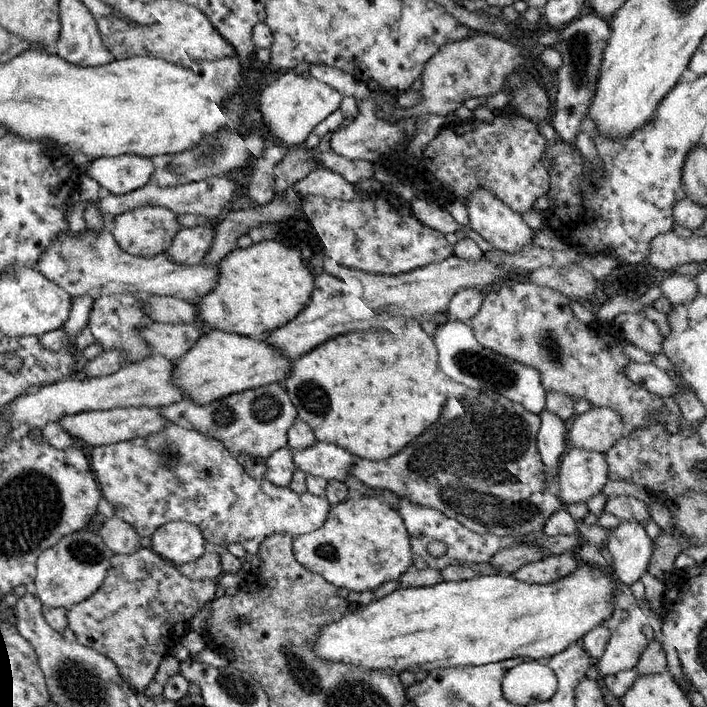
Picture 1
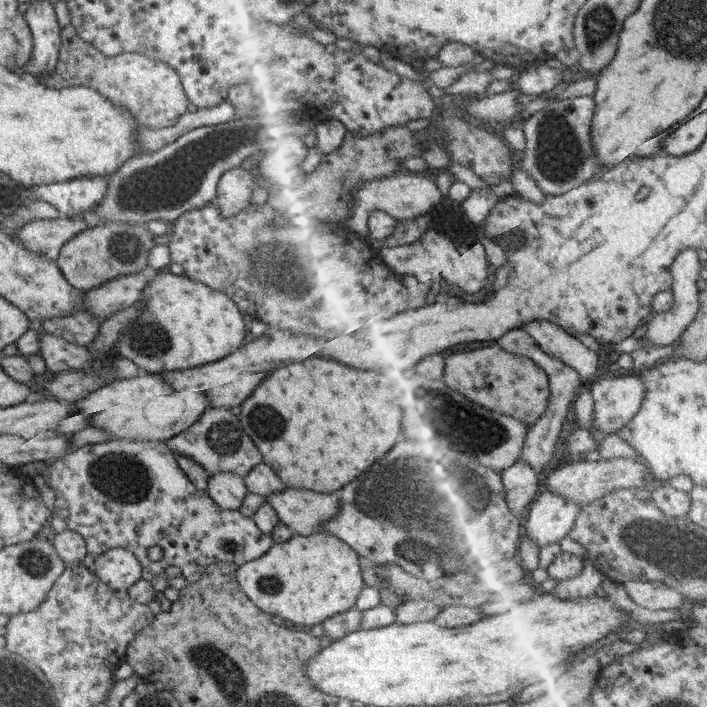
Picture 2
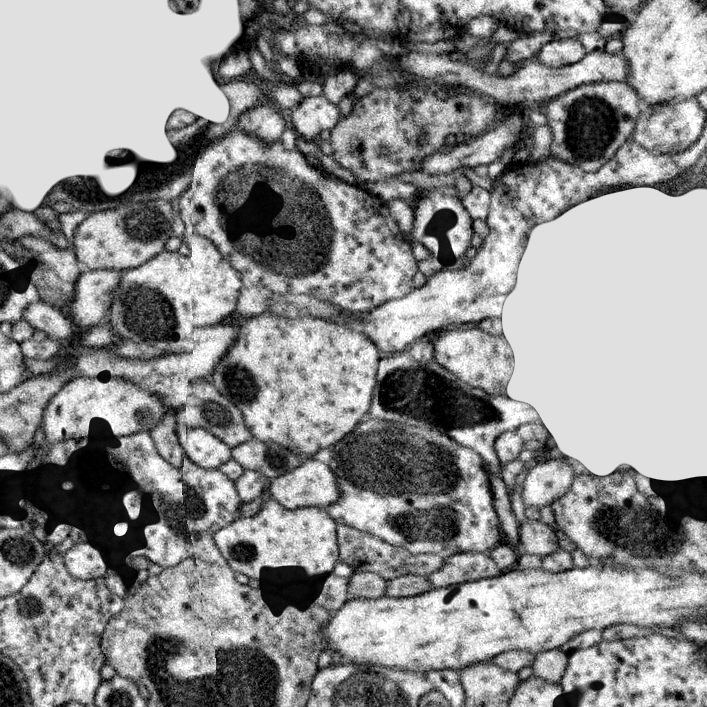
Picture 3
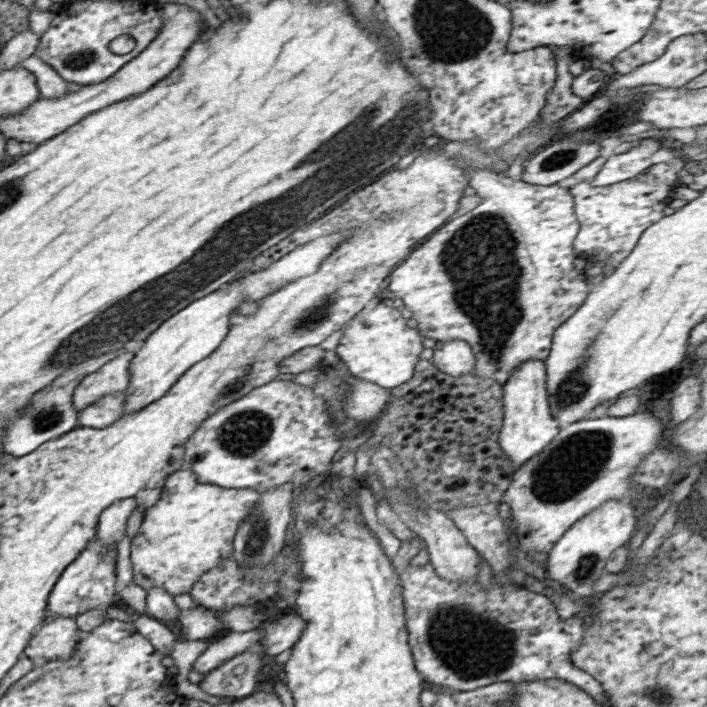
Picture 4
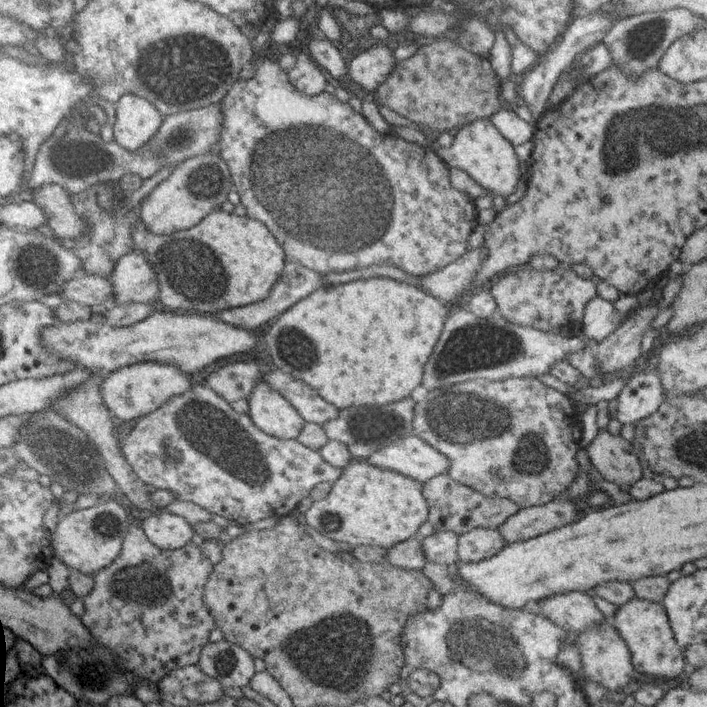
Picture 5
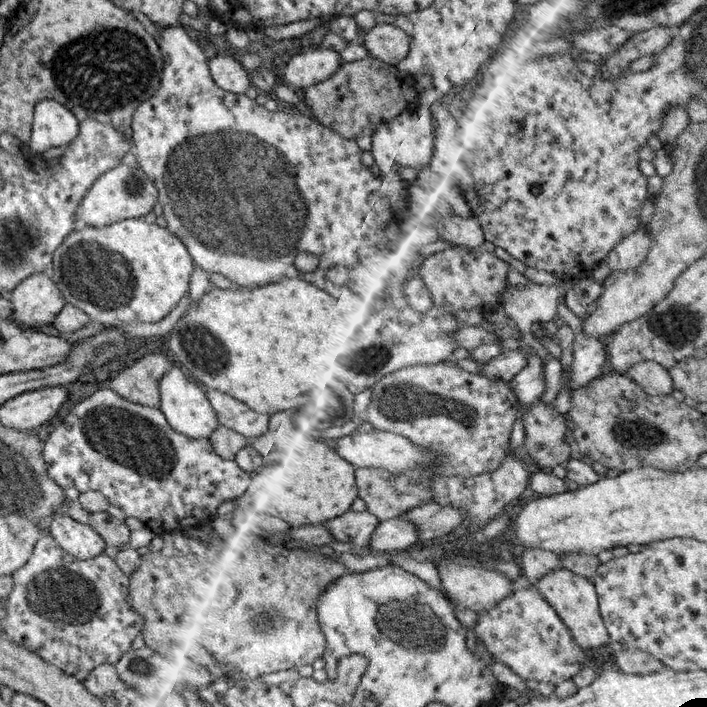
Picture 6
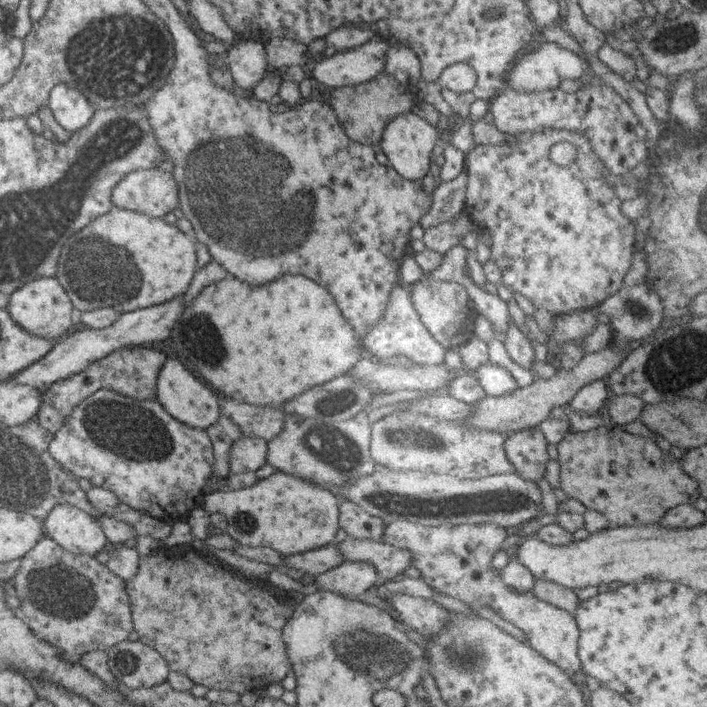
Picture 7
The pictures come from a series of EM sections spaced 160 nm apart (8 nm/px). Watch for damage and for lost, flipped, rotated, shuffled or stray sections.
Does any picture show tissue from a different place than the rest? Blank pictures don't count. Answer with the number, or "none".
4

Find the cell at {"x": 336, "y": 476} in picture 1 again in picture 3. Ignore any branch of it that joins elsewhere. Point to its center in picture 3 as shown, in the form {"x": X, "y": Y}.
{"x": 312, "y": 485}

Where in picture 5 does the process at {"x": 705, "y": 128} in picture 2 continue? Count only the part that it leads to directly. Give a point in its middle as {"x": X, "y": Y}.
{"x": 701, "y": 55}

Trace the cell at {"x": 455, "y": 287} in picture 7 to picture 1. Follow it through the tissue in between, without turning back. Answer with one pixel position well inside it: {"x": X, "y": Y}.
{"x": 533, "y": 326}

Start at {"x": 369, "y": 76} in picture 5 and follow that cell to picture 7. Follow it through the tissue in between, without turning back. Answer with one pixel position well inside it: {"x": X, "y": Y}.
{"x": 351, "y": 68}

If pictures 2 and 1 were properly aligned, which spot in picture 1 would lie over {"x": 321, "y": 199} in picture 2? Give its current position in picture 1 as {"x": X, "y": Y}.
{"x": 363, "y": 142}

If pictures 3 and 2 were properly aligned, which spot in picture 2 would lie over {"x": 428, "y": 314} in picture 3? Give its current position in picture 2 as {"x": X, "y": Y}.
{"x": 442, "y": 332}

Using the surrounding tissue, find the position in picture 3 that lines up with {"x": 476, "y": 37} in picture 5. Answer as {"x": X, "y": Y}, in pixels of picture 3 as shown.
{"x": 444, "y": 88}

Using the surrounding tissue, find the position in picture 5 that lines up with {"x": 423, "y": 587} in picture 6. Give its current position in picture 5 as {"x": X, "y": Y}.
{"x": 492, "y": 605}

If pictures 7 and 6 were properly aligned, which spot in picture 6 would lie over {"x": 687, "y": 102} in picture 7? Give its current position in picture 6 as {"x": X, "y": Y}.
{"x": 683, "y": 56}

